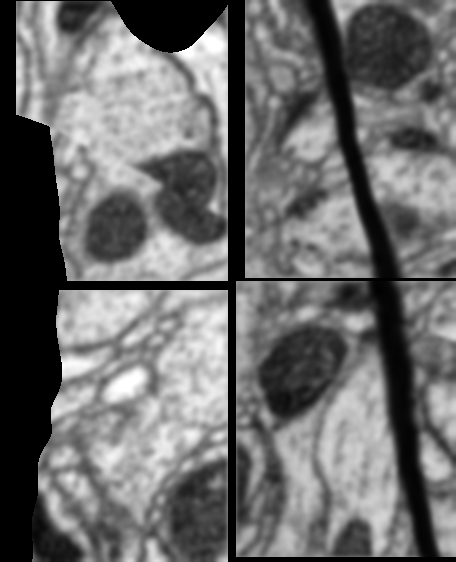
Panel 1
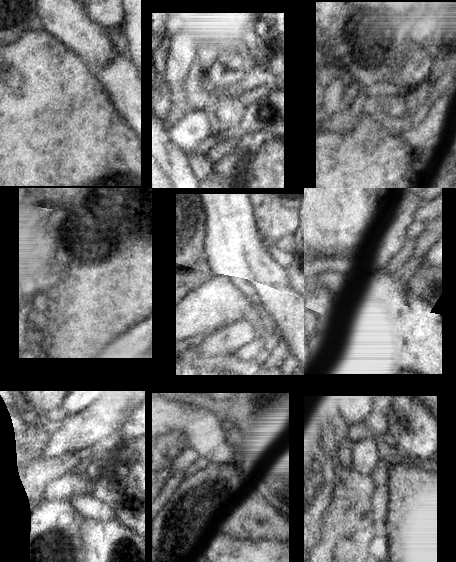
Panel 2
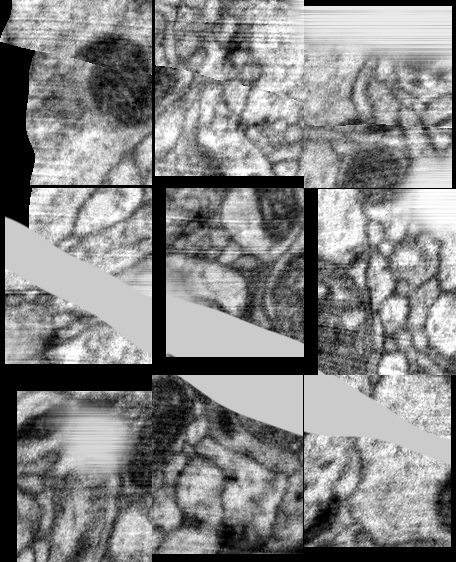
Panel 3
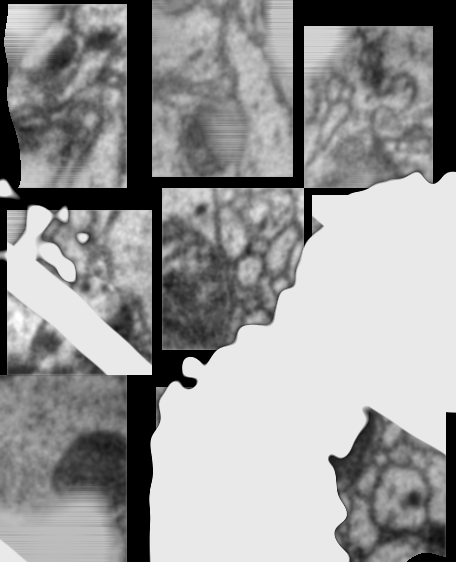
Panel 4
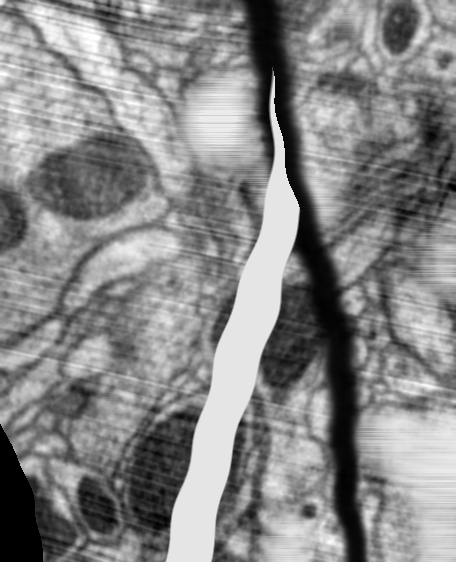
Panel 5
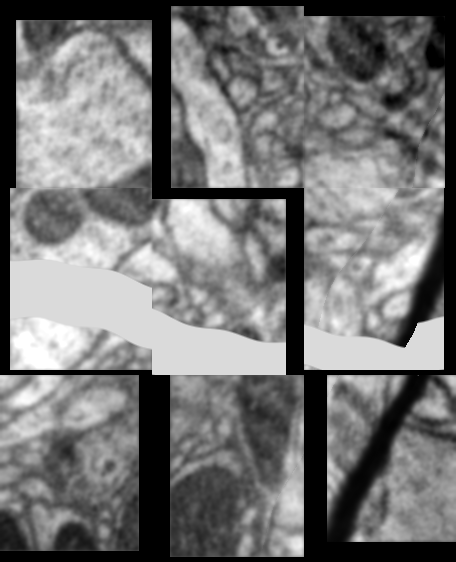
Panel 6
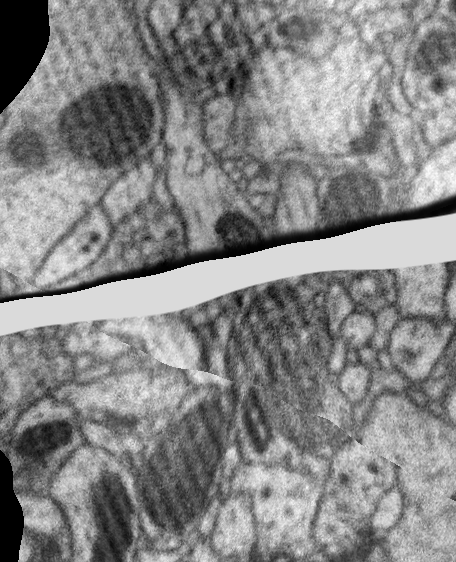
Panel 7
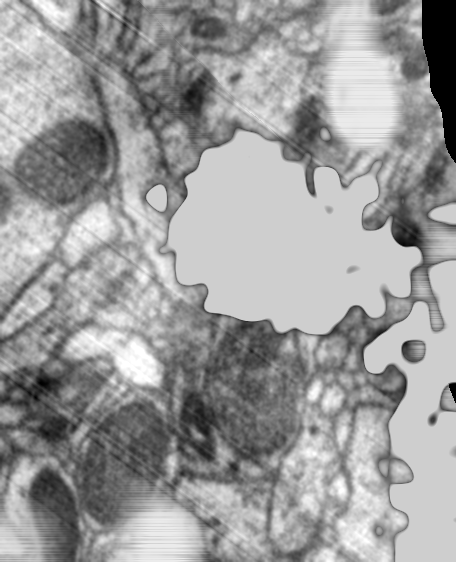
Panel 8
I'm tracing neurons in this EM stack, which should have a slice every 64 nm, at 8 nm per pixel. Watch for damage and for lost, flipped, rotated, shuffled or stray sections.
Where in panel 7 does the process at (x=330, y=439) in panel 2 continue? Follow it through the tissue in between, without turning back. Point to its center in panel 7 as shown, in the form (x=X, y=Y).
(x=340, y=305)

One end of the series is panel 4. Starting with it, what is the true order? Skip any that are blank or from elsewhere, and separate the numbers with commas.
4, 3, 7, 8, 2, 6, 5, 1

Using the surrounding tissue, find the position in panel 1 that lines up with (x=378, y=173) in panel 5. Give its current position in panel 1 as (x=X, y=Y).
(x=414, y=241)

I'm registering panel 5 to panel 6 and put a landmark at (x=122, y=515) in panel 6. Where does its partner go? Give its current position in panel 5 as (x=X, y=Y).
(x=131, y=463)

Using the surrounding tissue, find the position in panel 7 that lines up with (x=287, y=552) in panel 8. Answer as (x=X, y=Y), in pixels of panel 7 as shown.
(x=335, y=553)

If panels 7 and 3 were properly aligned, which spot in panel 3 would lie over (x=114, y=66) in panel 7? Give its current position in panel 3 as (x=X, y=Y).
(x=120, y=21)

